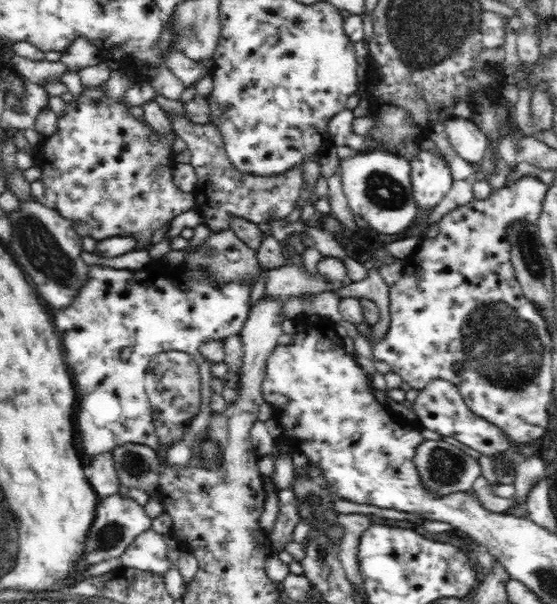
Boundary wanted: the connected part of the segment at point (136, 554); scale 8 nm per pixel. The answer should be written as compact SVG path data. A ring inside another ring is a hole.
M152 528L139 534L123 551L121 559L124 567L150 571L163 577L175 565L166 553L162 534Z

